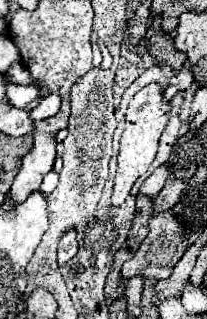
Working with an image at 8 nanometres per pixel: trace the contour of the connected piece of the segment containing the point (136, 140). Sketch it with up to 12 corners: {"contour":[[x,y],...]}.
{"contour":[[144,86],[126,112],[112,206],[152,164],[170,104]]}

